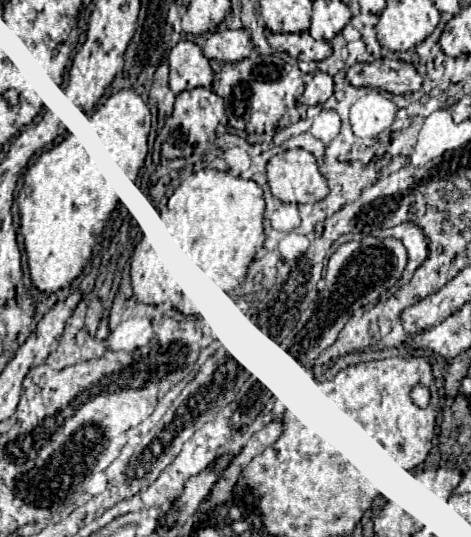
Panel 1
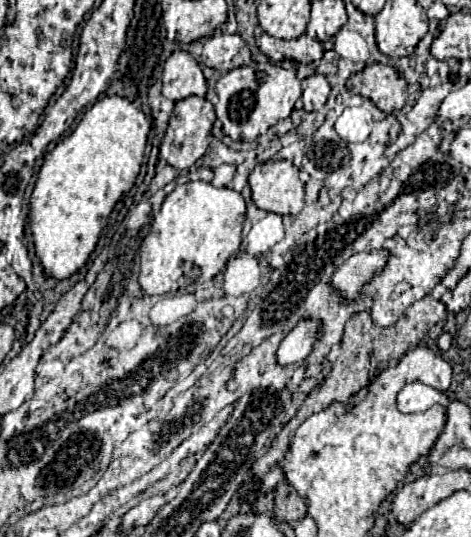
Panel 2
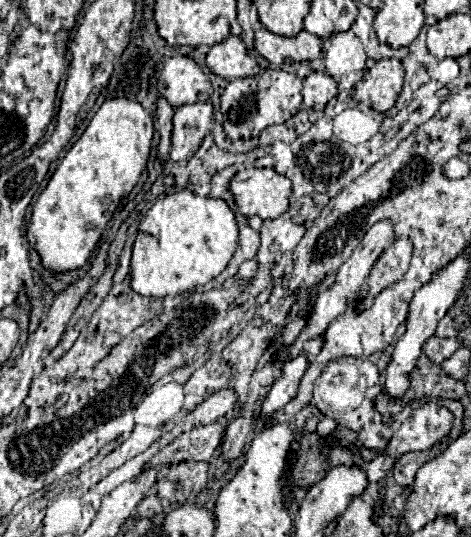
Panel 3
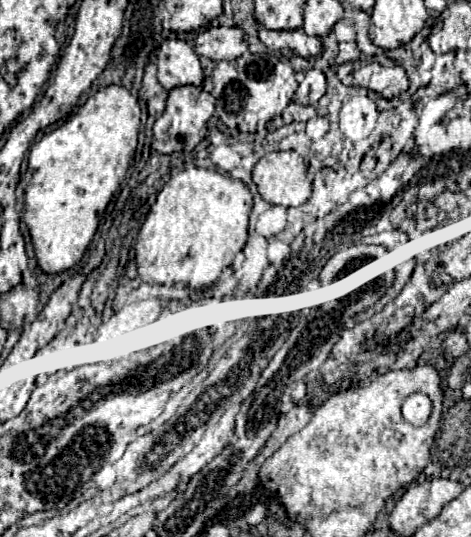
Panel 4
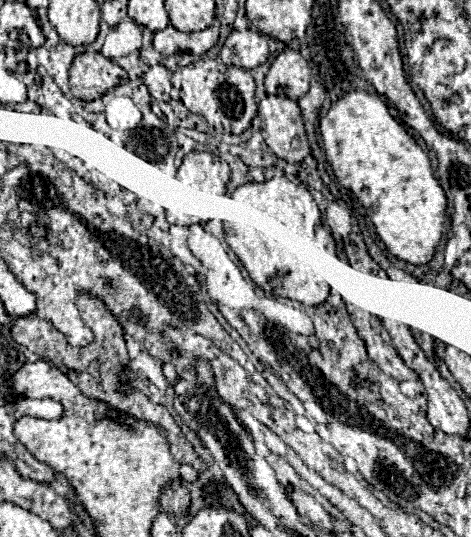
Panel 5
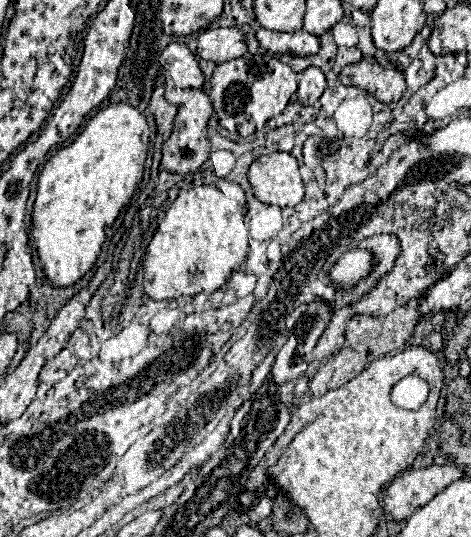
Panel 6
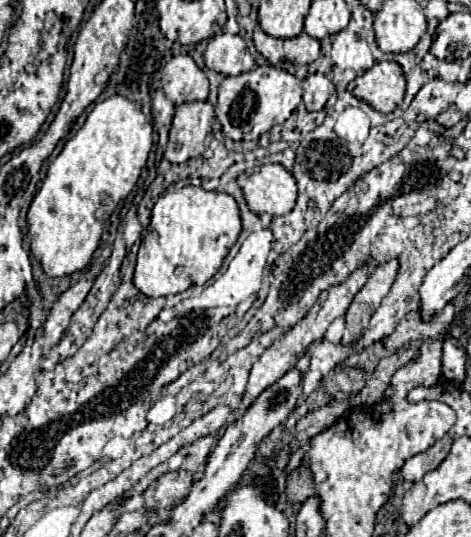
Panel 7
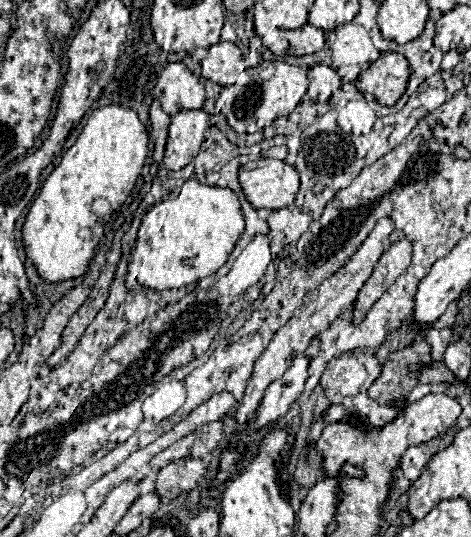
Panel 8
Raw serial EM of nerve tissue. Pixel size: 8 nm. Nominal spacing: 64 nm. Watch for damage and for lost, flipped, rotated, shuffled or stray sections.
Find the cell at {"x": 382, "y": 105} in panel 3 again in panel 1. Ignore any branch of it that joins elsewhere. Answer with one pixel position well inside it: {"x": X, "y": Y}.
{"x": 398, "y": 78}

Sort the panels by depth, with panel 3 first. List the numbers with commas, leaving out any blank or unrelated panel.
3, 8, 7, 5, 2, 6, 4, 1

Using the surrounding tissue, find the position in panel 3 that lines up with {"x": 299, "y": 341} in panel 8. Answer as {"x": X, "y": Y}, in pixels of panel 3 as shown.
{"x": 295, "y": 349}

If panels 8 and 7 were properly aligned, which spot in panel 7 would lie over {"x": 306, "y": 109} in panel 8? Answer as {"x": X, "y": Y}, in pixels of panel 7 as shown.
{"x": 302, "y": 117}

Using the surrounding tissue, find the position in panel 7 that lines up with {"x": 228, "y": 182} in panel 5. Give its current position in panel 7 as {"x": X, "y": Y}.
{"x": 246, "y": 191}

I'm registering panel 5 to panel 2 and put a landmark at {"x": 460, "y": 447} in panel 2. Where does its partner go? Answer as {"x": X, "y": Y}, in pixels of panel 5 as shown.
{"x": 6, "y": 456}

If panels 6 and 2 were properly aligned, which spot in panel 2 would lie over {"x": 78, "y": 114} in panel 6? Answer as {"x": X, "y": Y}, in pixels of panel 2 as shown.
{"x": 74, "y": 107}

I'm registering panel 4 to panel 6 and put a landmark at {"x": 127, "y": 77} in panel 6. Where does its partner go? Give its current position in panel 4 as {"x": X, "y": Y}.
{"x": 118, "y": 58}

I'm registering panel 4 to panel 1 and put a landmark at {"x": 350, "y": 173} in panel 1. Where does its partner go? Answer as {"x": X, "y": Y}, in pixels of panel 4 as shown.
{"x": 340, "y": 176}

